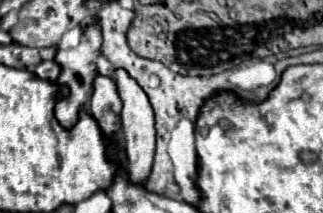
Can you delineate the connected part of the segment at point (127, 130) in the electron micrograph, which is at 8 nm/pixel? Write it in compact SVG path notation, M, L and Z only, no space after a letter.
M117 69L115 71L115 83L123 101L123 111L121 111L121 123L123 123L123 145L125 145L125 157L127 157L127 175L133 183L143 185L143 181L151 173L153 165L153 153L155 153L155 127L153 127L153 109L149 105L147 95L143 89L137 85L135 79L127 75L127 71Z

